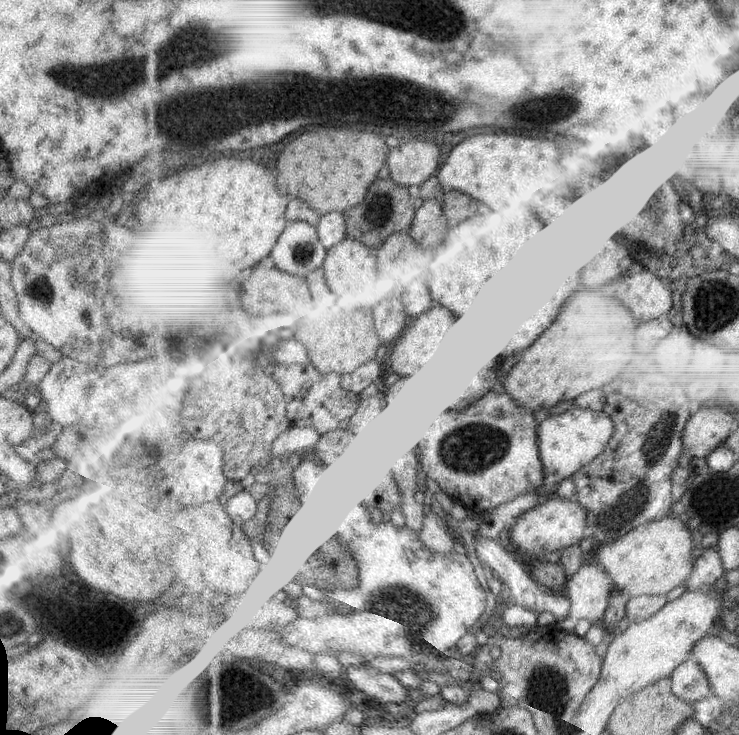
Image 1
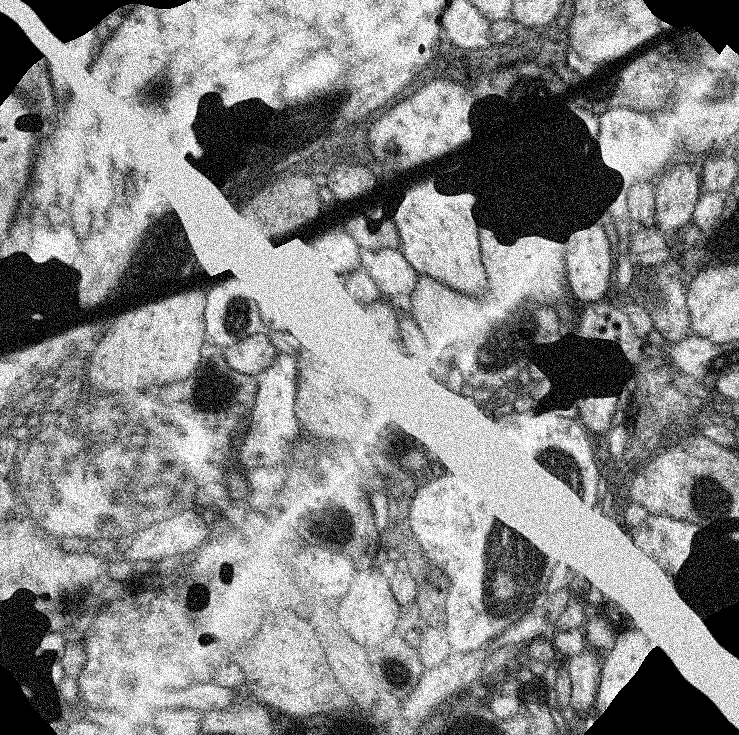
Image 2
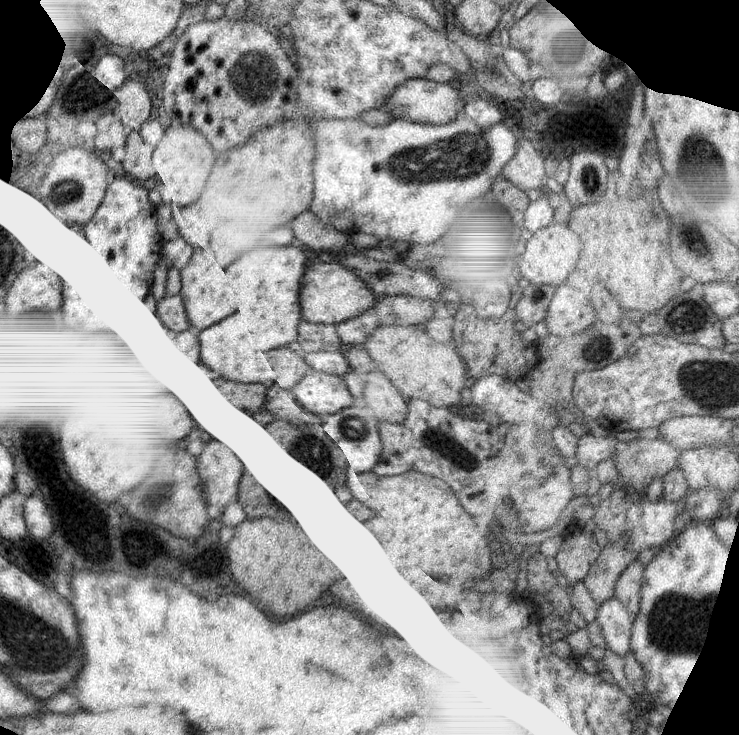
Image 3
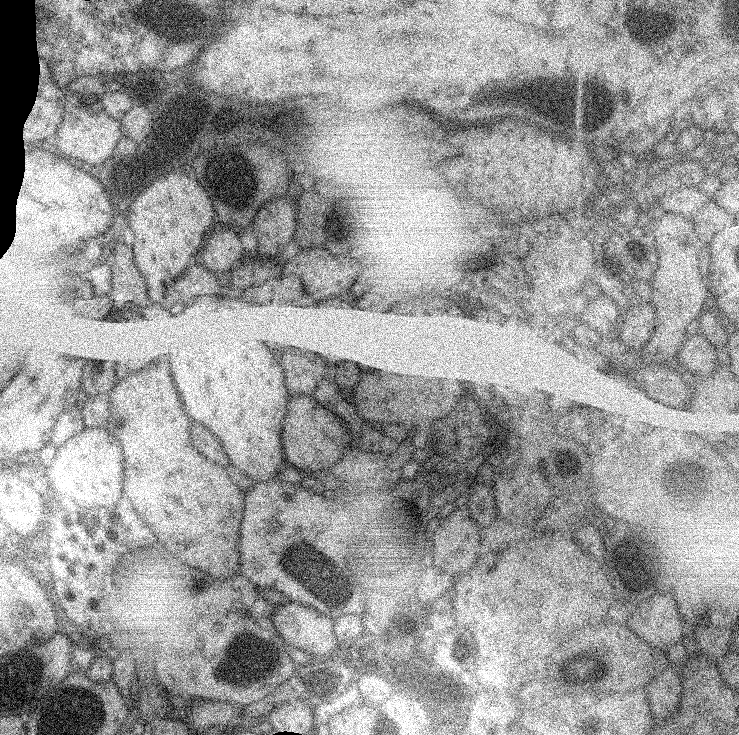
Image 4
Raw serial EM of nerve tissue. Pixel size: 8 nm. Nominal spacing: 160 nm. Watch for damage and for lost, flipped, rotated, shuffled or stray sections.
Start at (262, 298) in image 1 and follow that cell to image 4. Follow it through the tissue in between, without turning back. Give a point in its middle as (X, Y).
(374, 302)

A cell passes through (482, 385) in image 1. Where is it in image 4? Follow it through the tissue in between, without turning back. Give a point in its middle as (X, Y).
(313, 441)

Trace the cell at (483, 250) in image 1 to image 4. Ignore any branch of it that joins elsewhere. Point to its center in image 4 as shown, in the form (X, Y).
(231, 382)

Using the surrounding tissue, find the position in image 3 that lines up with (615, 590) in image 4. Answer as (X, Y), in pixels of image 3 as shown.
(678, 292)

